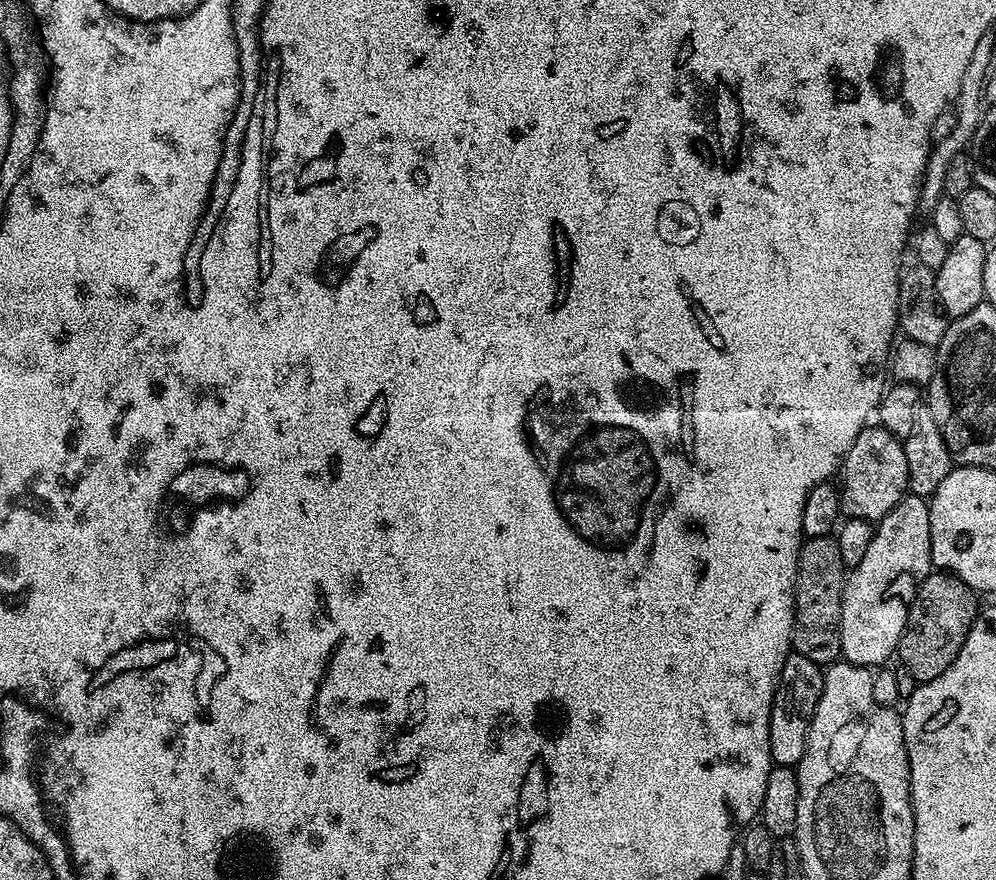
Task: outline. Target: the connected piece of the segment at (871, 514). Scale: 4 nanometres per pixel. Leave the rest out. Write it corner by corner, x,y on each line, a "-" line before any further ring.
866,426
854,438
854,446
846,454
842,465
844,484
840,489
840,511
854,520
878,522
908,492
908,471
904,441
899,440
890,430
879,426

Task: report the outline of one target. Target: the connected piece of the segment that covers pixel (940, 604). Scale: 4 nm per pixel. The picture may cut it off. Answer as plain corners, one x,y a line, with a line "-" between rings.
934,570
921,582
908,610
908,624
900,639
898,660
903,667
914,674
918,682
933,680
954,662
966,634
976,621
978,611
977,593
968,584
963,584
958,577
944,570

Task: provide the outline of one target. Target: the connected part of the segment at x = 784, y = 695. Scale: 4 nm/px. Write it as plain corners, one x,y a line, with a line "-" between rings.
795,650
789,652
780,671
770,714
770,754
773,765
791,768
800,763
818,698
822,698
825,669

